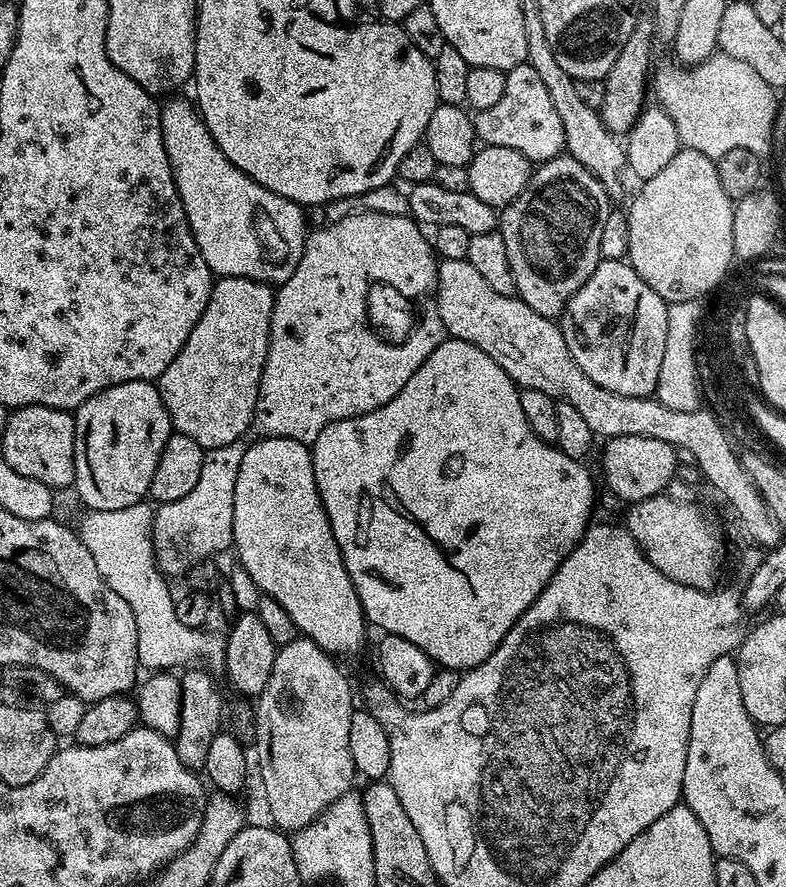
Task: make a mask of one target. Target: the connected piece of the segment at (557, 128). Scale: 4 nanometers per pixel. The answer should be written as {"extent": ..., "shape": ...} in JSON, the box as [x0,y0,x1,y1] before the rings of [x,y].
{"extent":[475,62,565,162],"shape":[[[526,62],[511,68],[506,75],[506,94],[502,94],[502,99],[487,110],[475,113],[477,141],[481,145],[510,146],[510,150],[518,150],[518,154],[533,162],[543,162],[561,155],[565,151],[562,122],[558,118],[558,110],[554,110],[554,102],[550,102],[550,94],[546,94],[546,86],[542,86],[542,78],[538,78],[538,73]]]}

